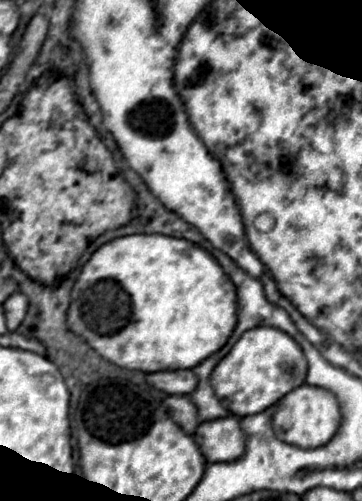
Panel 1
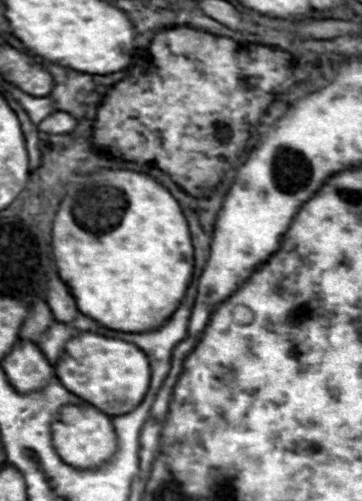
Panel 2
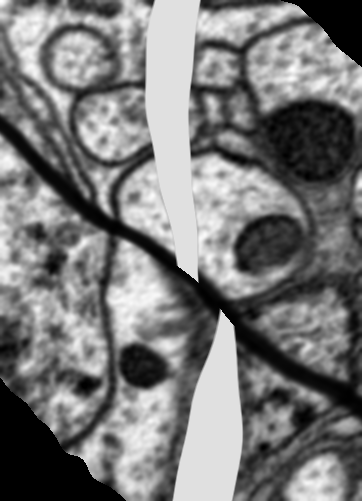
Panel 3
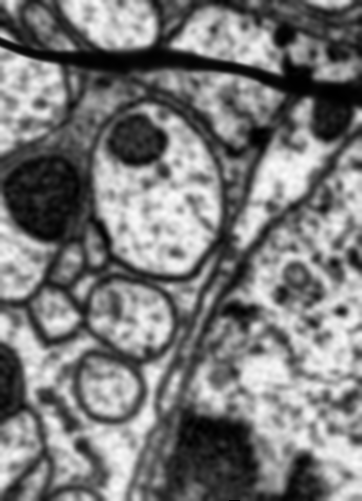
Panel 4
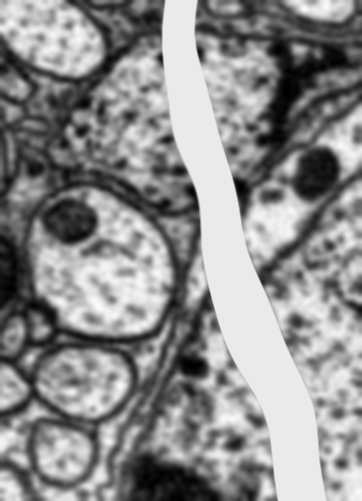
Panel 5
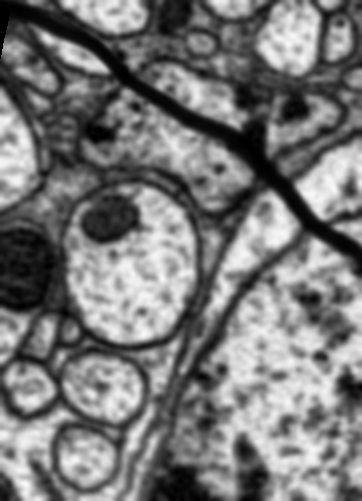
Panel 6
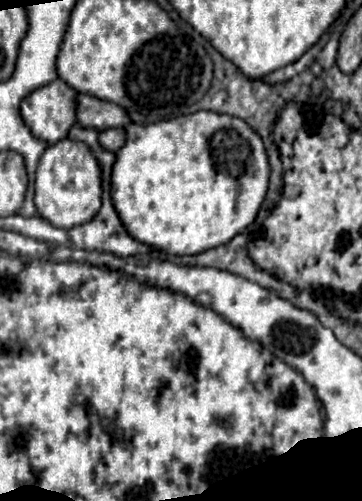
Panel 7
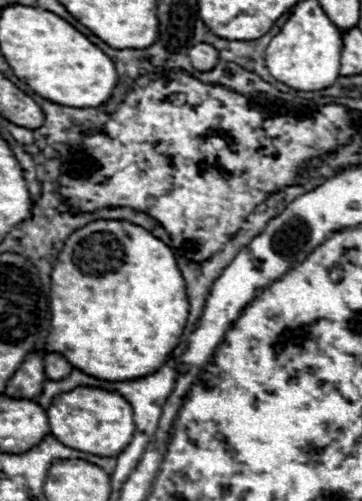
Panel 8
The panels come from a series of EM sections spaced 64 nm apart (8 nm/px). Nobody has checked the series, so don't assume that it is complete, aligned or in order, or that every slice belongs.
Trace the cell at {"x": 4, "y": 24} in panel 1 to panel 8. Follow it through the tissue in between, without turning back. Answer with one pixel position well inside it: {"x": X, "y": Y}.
{"x": 357, "y": 52}

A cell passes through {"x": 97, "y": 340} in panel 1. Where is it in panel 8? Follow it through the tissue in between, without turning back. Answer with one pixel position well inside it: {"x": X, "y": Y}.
{"x": 118, "y": 301}

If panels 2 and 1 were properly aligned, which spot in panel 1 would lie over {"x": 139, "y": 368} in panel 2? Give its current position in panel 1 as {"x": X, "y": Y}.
{"x": 271, "y": 337}

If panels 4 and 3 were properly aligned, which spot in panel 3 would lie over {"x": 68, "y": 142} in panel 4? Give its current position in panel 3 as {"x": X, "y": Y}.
{"x": 329, "y": 194}

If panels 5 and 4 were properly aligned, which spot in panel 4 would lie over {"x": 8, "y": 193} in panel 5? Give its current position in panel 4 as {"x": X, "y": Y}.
{"x": 74, "y": 117}

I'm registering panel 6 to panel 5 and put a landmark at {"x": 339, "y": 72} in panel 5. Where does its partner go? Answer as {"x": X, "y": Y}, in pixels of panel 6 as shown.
{"x": 297, "y": 121}

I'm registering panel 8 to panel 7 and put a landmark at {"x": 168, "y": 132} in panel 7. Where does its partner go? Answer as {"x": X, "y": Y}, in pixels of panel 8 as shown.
{"x": 64, "y": 308}

